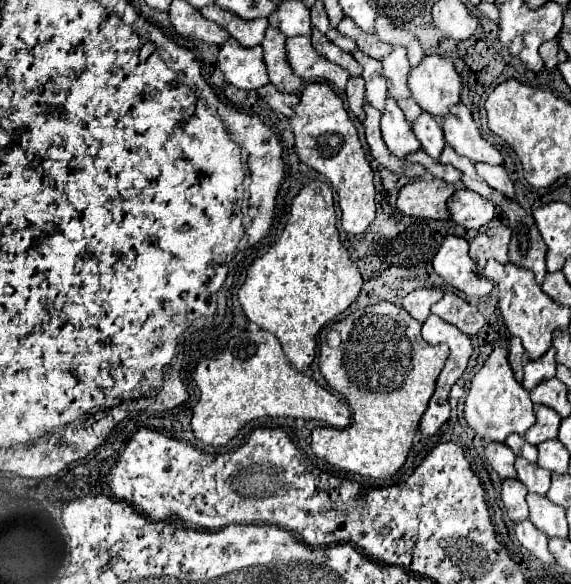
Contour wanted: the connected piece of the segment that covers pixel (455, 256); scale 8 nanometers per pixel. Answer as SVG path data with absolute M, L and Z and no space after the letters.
M446 236L432 264L438 276L466 296L486 296L492 290L492 282L476 272L476 262L468 256L468 240L464 238Z

